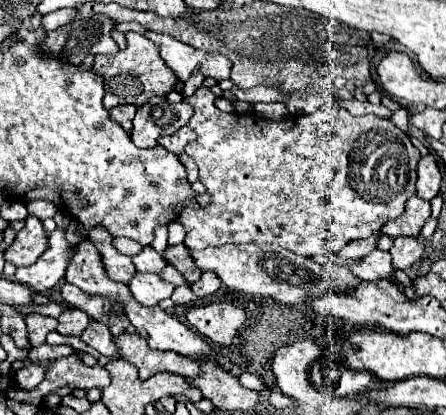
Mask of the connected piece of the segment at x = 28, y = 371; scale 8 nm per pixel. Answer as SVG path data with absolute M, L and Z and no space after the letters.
M24 359L24 367L20 371L16 371L16 383L22 389L32 389L32 387L36 387L44 379L44 373L46 373L44 367L34 365L32 361Z

